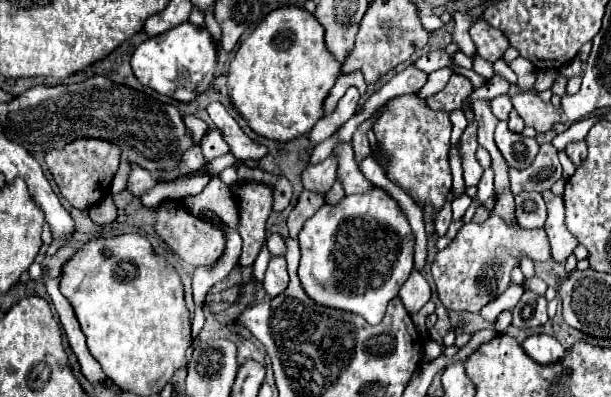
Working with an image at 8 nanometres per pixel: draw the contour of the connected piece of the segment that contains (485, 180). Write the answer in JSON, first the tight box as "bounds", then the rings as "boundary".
{"bounds":[477,168,495,202],"boundary":[[[487,168],[481,176],[481,182],[477,186],[477,200],[479,202],[485,202],[487,198],[493,198],[495,196],[495,188],[493,188],[493,168]]]}

